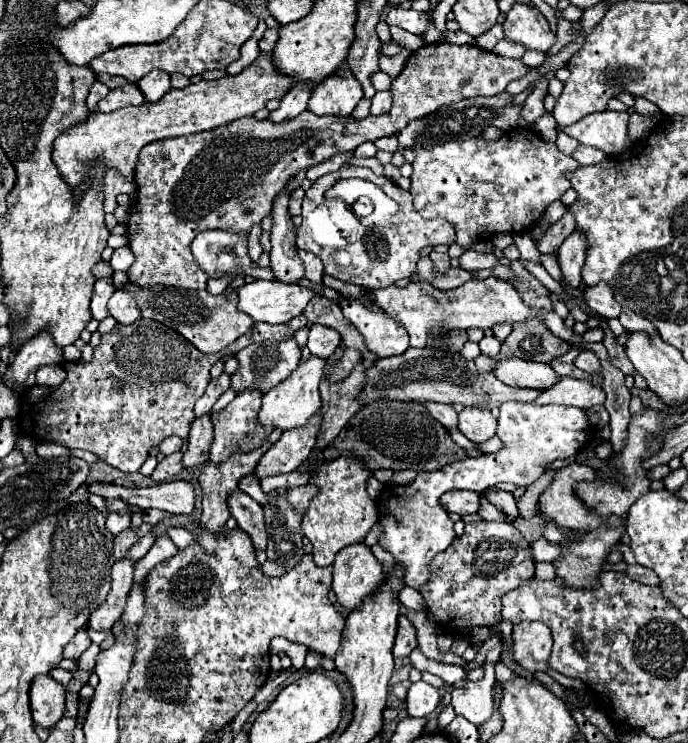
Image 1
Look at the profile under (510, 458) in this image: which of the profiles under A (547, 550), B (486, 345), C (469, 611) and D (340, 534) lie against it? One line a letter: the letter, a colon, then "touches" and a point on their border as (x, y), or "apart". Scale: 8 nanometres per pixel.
A: apart
B: apart
C: touches (432, 559)
D: touches (377, 511)

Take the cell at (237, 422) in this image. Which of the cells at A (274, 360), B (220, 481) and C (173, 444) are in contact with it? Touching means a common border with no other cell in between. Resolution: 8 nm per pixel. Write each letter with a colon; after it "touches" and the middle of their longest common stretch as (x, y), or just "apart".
A: touches (252, 387)
B: touches (242, 452)
C: apart

